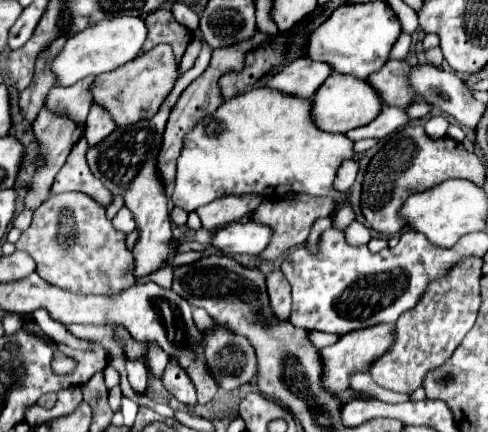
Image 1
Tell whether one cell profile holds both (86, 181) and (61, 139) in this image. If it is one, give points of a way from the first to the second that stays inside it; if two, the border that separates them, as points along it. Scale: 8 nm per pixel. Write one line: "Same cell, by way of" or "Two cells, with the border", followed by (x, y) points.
Two cells, with the border (49, 197), (55, 177), (67, 160), (68, 154), (72, 151), (72, 146), (75, 146), (77, 141), (83, 137)

